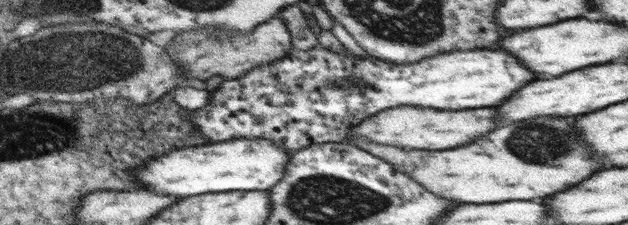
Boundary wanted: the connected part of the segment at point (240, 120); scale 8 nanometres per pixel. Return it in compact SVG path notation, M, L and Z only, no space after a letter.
M313 47L310 50L298 50L292 48L288 55L280 60L268 63L268 66L257 66L255 69L249 70L240 78L227 79L217 88L210 92L208 104L191 111L192 124L198 126L198 134L206 136L212 142L222 142L222 140L232 140L232 138L264 138L271 140L276 146L282 146L284 150L294 155L295 152L309 147L313 144L328 143L328 142L344 142L349 134L351 126L357 125L360 121L364 121L366 117L372 117L378 112L386 110L386 108L396 108L396 106L424 106L424 108L438 108L438 110L464 110L464 108L488 108L495 107L496 104L503 103L514 90L526 86L526 82L538 80L538 76L530 70L524 68L522 62L518 62L518 58L502 51L500 48L490 50L468 50L468 52L448 52L444 54L432 55L428 58L423 58L422 61L410 63L407 65L392 66L392 63L381 61L380 59L370 57L362 58L355 56L350 50L342 50L342 52L332 52L326 48Z

